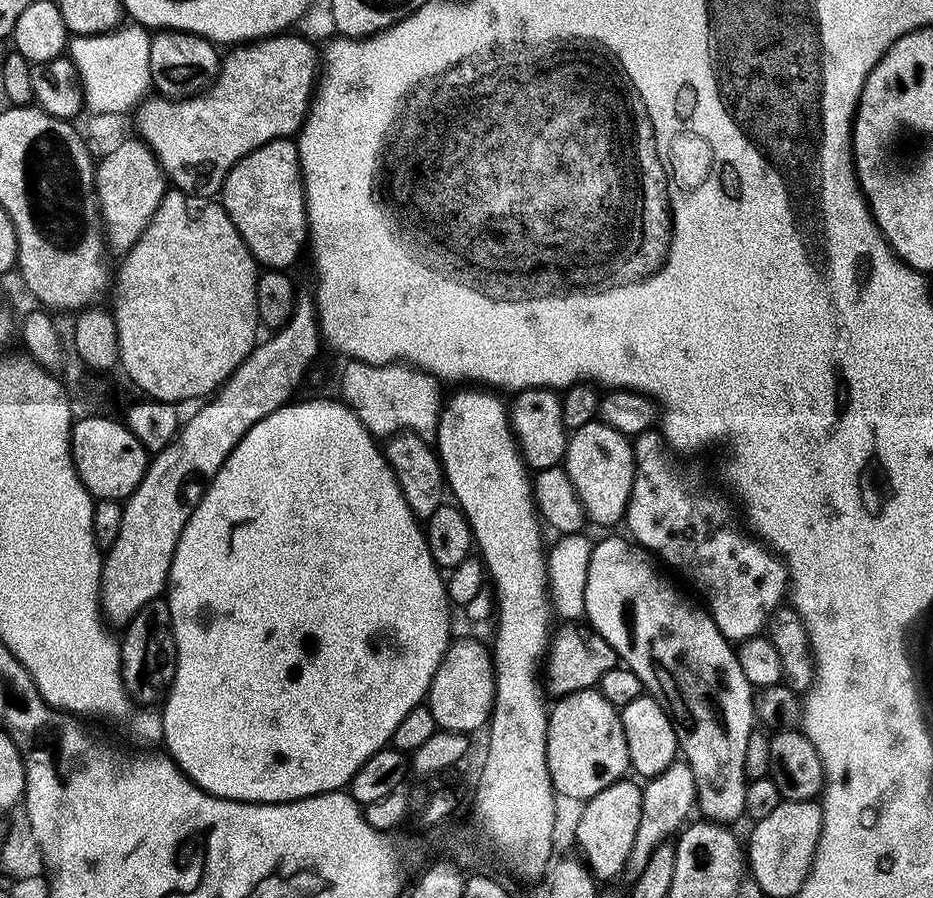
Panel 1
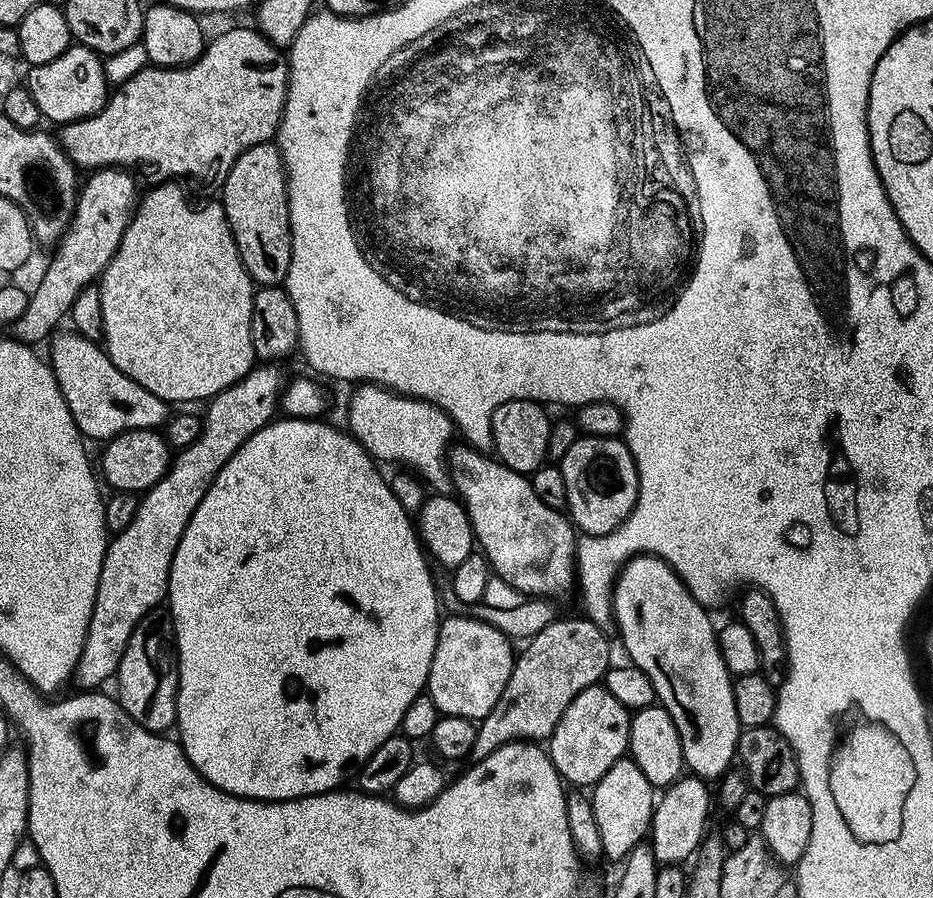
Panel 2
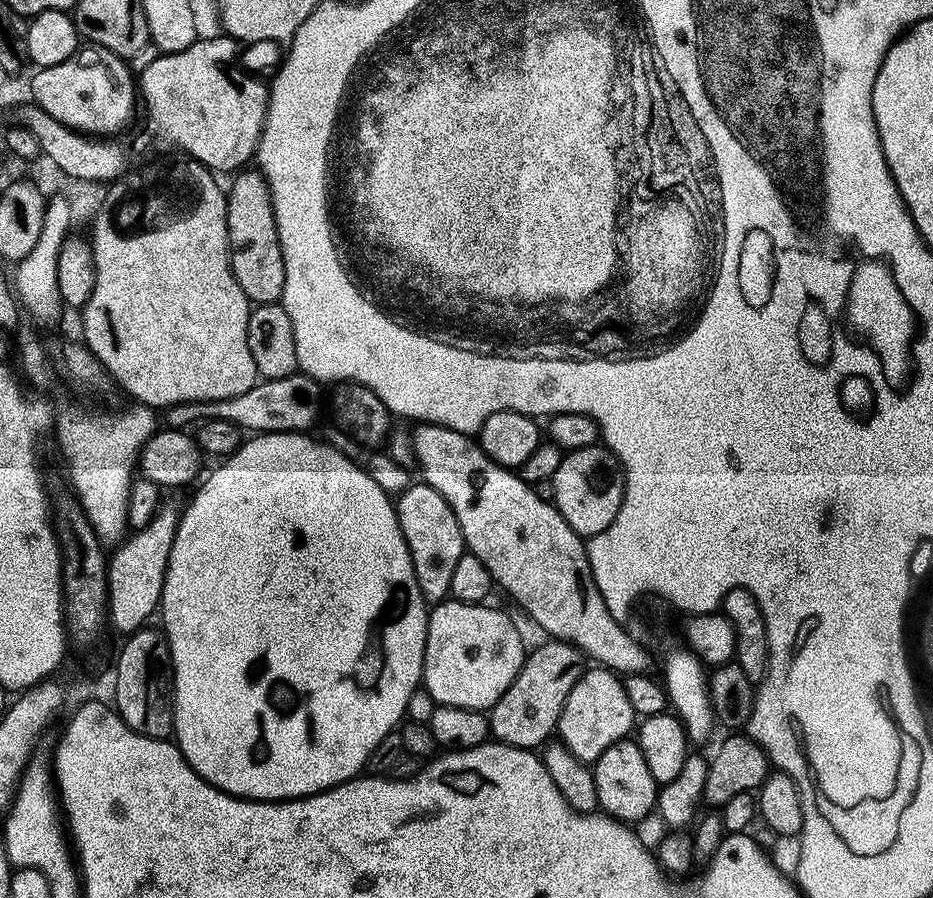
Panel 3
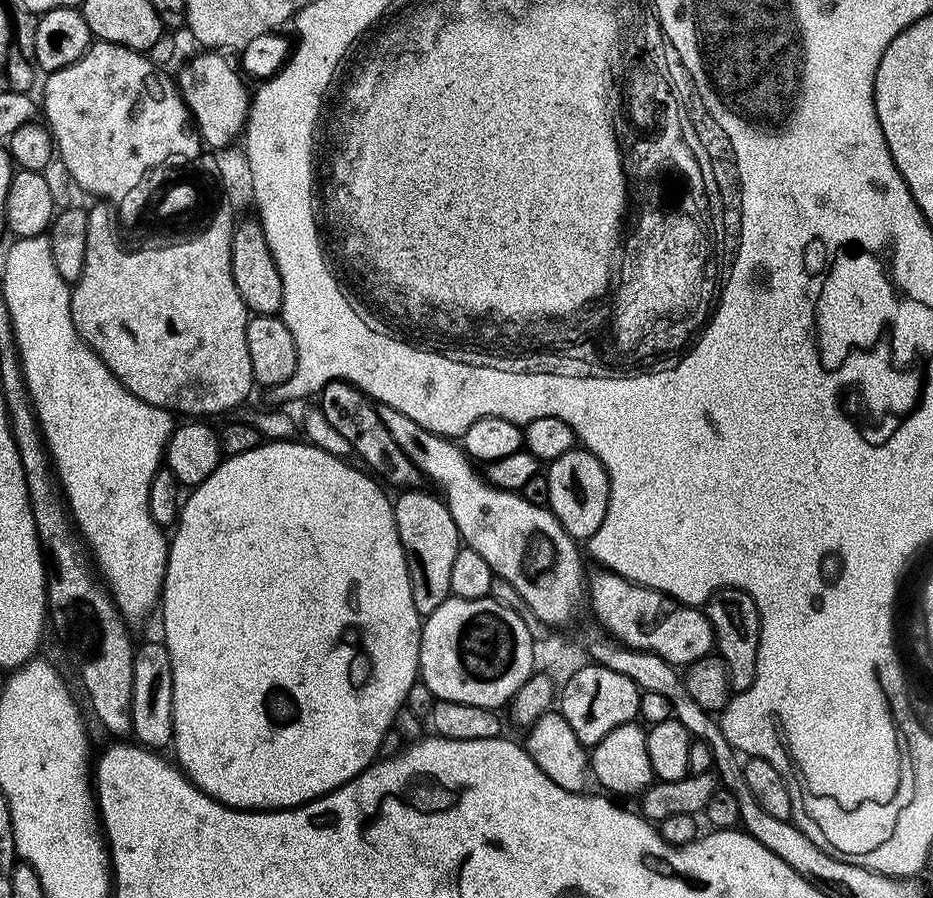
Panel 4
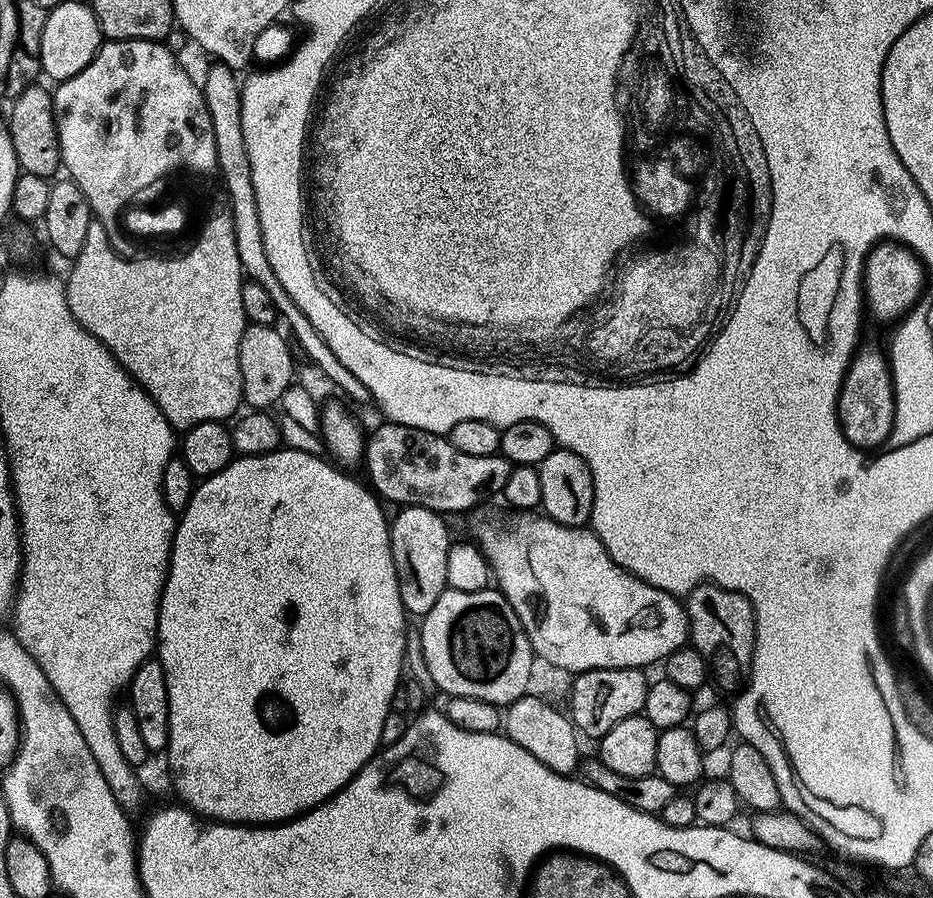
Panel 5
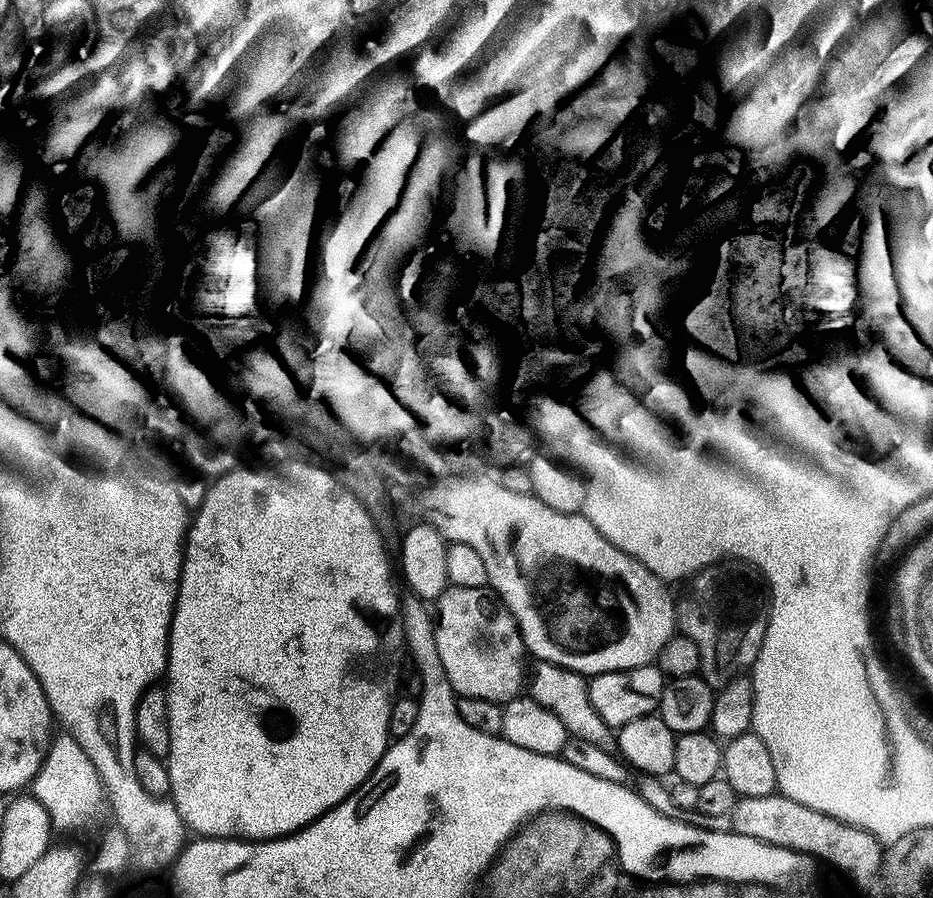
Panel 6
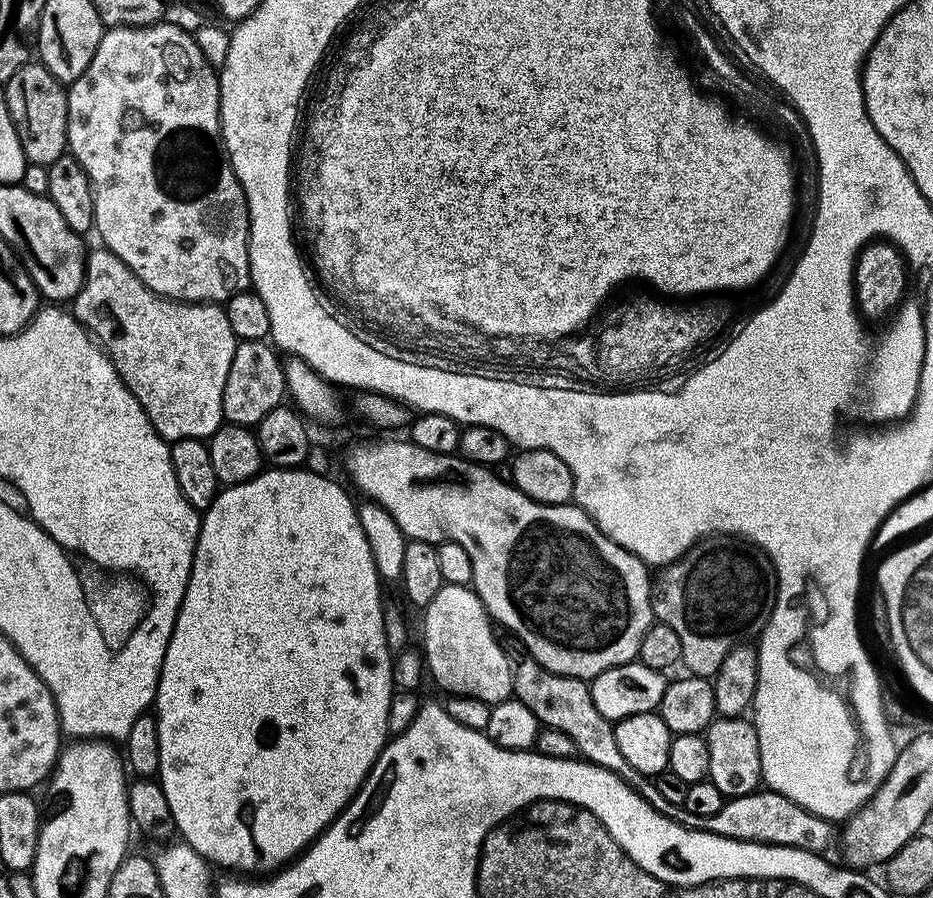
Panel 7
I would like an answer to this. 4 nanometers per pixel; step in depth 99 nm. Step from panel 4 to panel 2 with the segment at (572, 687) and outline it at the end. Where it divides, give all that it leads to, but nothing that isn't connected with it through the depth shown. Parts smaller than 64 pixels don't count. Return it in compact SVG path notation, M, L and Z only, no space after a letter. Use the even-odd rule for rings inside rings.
M603 686L587 688L566 706L566 714L558 722L550 737L550 759L561 781L572 784L595 786L614 766L614 762L625 759L628 752L628 709L614 698Z

